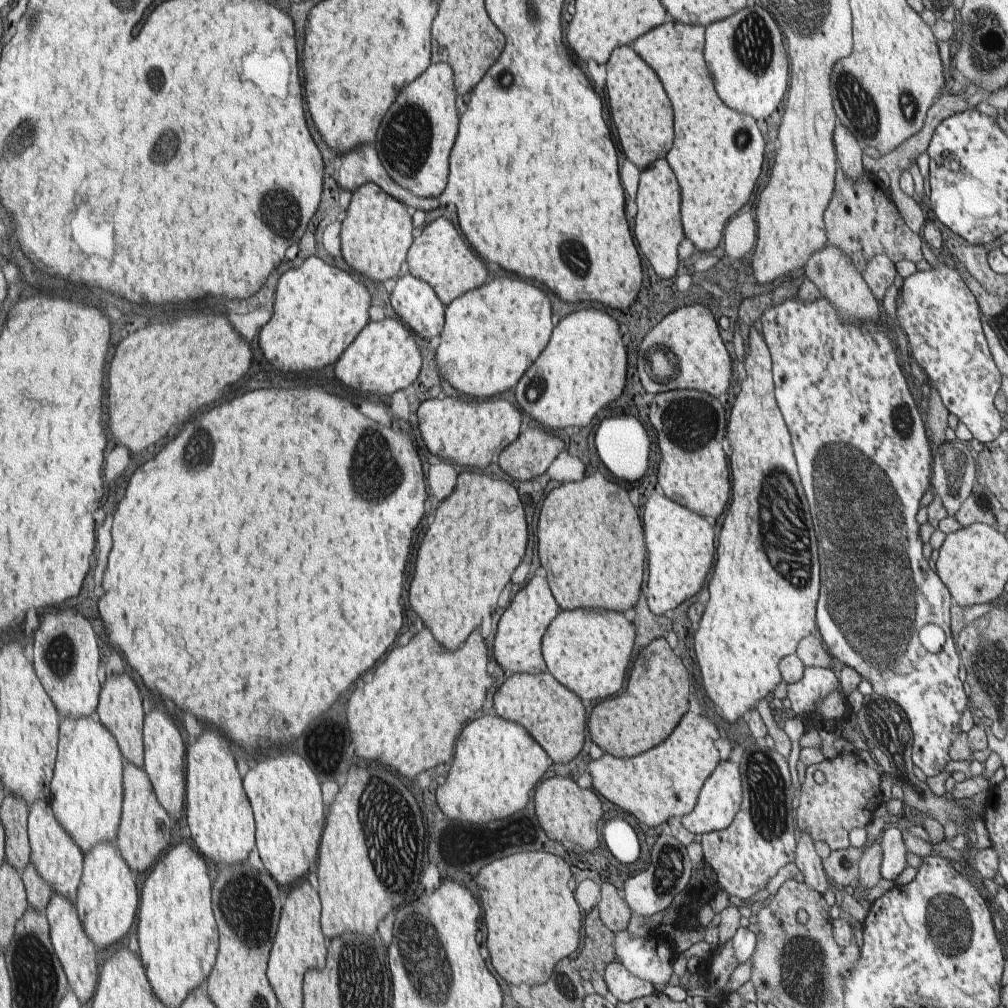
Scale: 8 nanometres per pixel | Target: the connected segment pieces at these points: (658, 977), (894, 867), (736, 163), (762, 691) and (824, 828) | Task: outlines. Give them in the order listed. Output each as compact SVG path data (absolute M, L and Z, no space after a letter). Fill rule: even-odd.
M650 928L645 938L632 936L627 929L614 933L614 948L618 960L634 976L667 984L672 978L672 965L677 957L677 946L670 937L662 936L655 928Z
M888 828L882 834L882 862L880 866L881 878L895 881L900 873L907 867L906 846L902 832L898 828Z
M669 18L662 26L643 34L631 47L661 78L673 103L673 148L665 159L673 167L682 189L682 224L686 238L694 244L695 250L709 253L720 244L730 216L736 216L754 192L754 184L764 164L764 138L752 116L732 110L717 93L705 61L704 26L682 24Z
M755 324L749 330L749 346L744 354L744 370L746 370L746 378L741 381L740 393L736 396L735 402L730 410L730 422L728 440L732 448L730 456L730 466L732 466L733 474L733 497L730 498L730 506L728 506L728 514L724 516L724 524L718 538L717 561L714 563L714 572L712 578L708 582L710 600L704 609L704 614L696 626L694 634L694 652L695 658L698 660L698 670L702 676L704 690L708 698L712 700L713 705L718 710L719 714L734 723L748 714L752 708L757 708L757 705L766 698L776 684L782 680L780 672L778 672L778 664L784 660L785 656L794 655L797 651L798 644L802 638L810 636L816 628L816 605L818 600L818 588L820 588L820 566L818 566L818 546L816 546L816 536L814 536L814 526L812 526L812 518L810 518L810 510L808 510L808 502L798 478L798 466L792 446L791 434L788 432L788 427L785 423L784 415L781 409L774 400L774 384L772 384L772 362L770 362L770 352L768 346L760 332L760 327Z
M854 752L833 759L824 759L807 766L805 782L802 785L800 804L796 810L796 830L810 832L812 842L825 842L831 850L848 848L849 833L855 828L864 828L873 819L874 812L883 804L880 790L880 772L867 756ZM814 772L824 774L824 784L814 780Z

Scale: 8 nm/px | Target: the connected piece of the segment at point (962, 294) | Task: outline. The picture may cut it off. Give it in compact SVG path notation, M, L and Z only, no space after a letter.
M940 262L939 266L931 270L908 276L902 286L902 304L894 317L893 325L896 325L904 345L910 346L910 352L918 366L926 372L929 383L936 386L938 394L948 408L949 414L954 414L964 426L970 430L973 438L984 445L996 440L1005 427L1005 416L994 406L994 396L1000 390L1002 373L998 370L991 355L980 320L979 304L961 274Z

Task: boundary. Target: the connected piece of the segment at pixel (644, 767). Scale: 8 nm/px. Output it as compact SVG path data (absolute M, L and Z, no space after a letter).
M690 711L681 718L680 724L664 742L648 752L630 758L620 758L604 753L598 760L592 759L587 770L592 777L593 789L597 790L598 794L602 794L606 800L610 800L612 804L634 814L646 826L658 826L663 822L669 822L670 819L686 816L696 808L705 782L719 765L718 750L714 746L714 740L718 736L720 734L716 726L708 720L708 717Z

